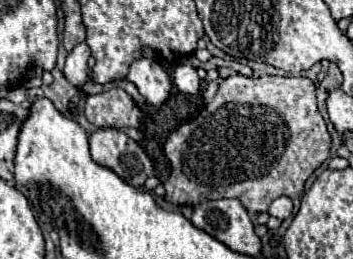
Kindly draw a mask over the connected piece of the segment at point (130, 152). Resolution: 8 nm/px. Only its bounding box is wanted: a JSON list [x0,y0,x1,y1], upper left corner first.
[90,129,154,189]

